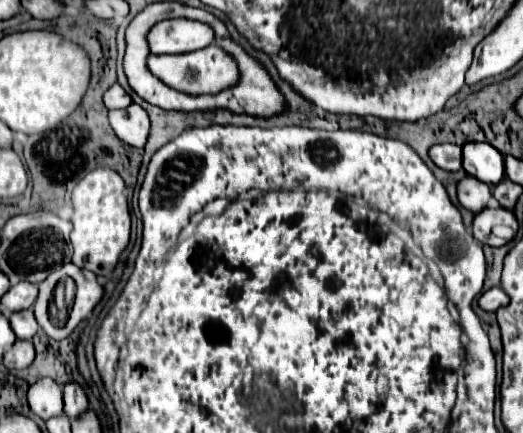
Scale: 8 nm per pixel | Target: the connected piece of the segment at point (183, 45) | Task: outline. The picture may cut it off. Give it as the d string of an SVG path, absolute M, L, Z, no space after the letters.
M164 20L150 34L148 44L152 54L184 54L202 50L214 42L214 30L198 20Z

